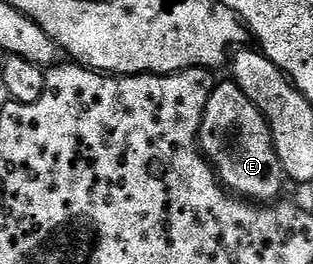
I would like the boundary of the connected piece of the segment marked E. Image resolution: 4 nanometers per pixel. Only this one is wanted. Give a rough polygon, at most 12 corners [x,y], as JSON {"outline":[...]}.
{"outline":[[215,84],[198,144],[219,182],[254,203],[283,196],[264,115]]}

